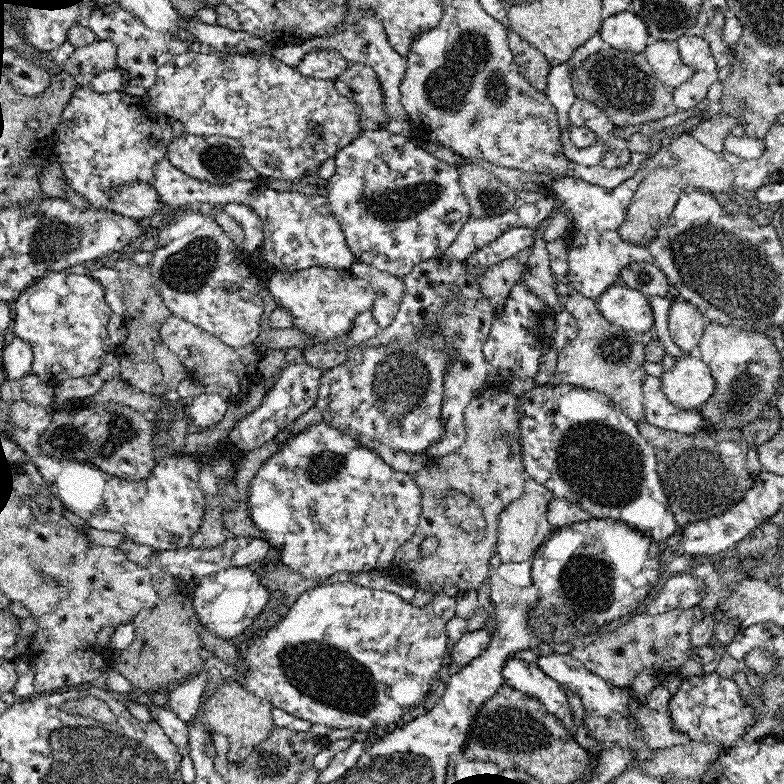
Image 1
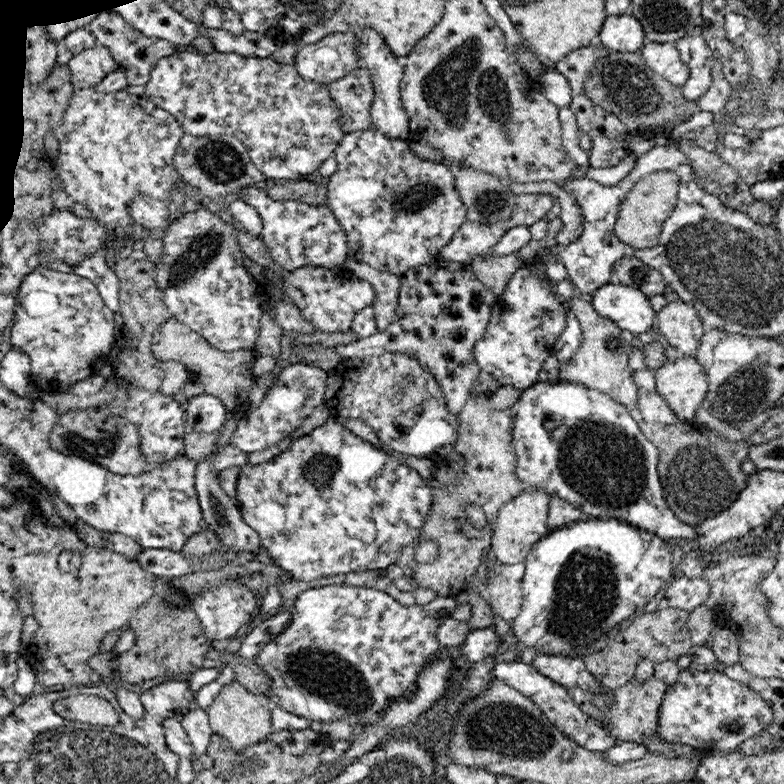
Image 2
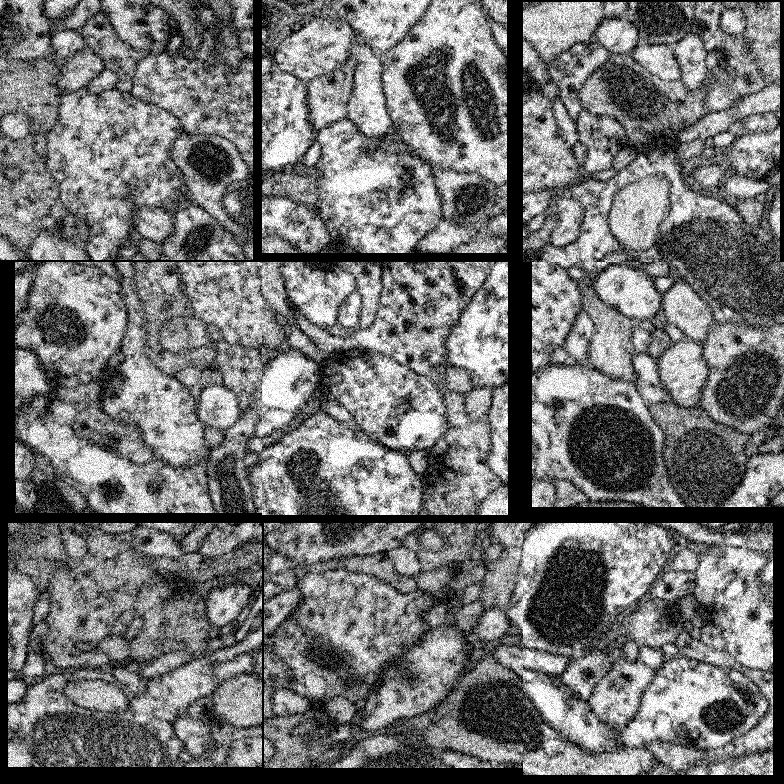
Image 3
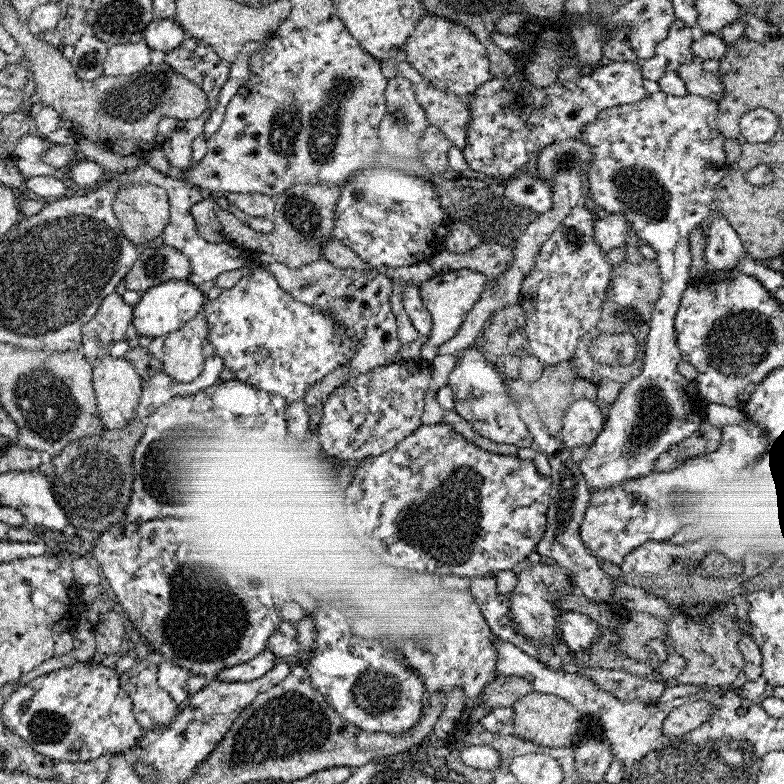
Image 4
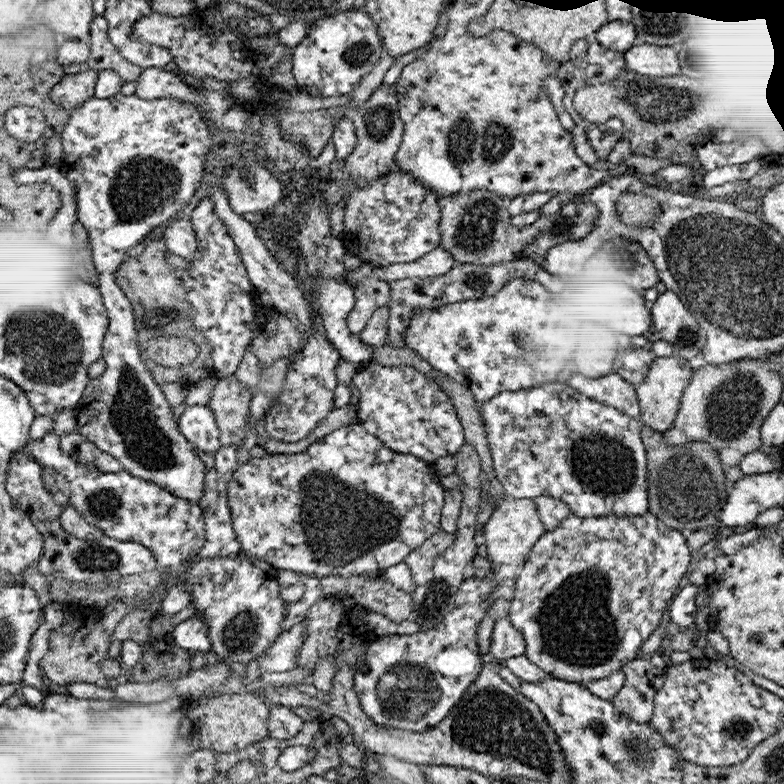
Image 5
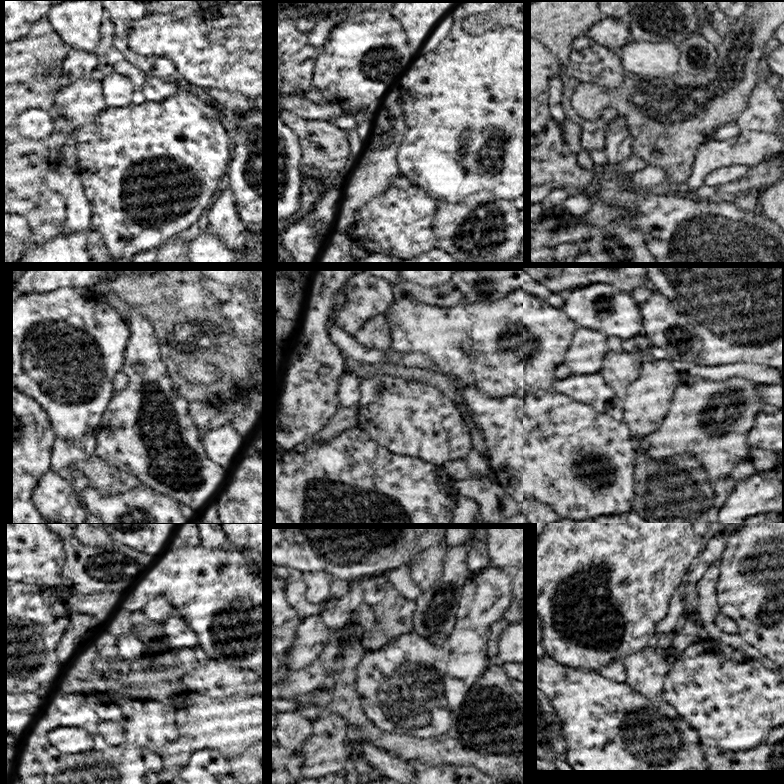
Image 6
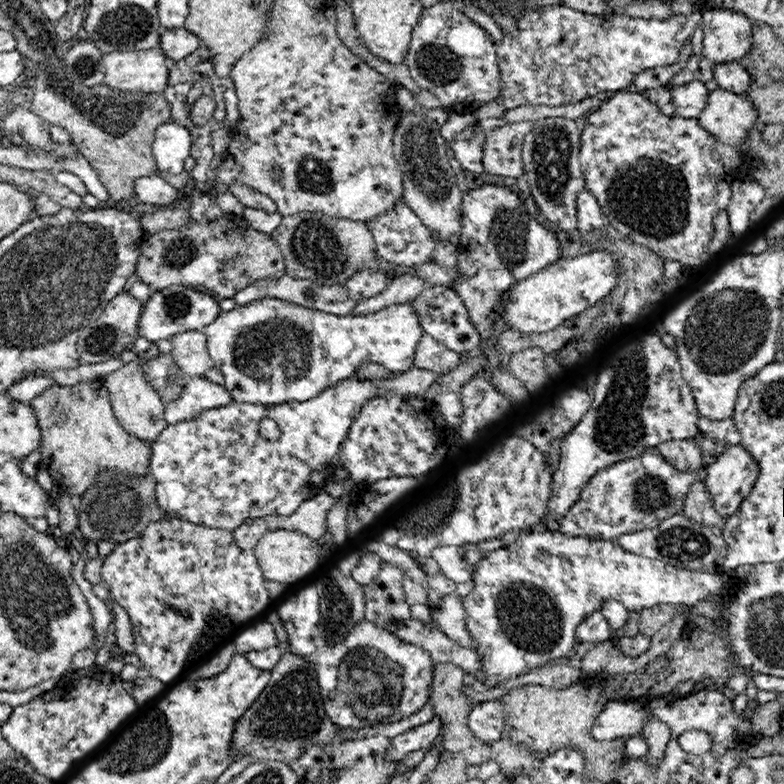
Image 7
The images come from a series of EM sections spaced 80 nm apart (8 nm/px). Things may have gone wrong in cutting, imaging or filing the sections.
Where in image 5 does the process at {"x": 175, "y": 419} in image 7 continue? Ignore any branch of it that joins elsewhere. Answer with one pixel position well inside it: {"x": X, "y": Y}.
{"x": 613, "y": 390}

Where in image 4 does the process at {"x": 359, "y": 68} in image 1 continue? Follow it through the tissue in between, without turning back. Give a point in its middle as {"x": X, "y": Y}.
{"x": 448, "y": 112}

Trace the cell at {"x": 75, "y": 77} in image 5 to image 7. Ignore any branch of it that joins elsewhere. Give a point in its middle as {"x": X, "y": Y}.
{"x": 727, "y": 117}

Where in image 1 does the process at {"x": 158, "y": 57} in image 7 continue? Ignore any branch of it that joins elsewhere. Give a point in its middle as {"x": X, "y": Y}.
{"x": 664, "y": 57}

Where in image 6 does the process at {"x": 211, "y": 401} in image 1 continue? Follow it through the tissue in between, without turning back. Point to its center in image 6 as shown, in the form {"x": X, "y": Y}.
{"x": 224, "y": 445}

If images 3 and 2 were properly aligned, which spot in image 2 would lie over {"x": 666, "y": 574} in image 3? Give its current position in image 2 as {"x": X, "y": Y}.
{"x": 677, "y": 583}

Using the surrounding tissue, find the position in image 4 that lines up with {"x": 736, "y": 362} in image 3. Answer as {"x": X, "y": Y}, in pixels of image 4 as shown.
{"x": 56, "y": 378}

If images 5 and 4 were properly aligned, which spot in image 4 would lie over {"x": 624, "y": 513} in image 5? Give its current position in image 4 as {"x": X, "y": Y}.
{"x": 159, "y": 513}

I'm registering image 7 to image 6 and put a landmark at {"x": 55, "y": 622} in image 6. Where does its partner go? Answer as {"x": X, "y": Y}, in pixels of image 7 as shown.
{"x": 740, "y": 603}

